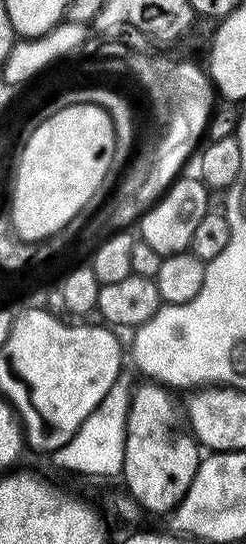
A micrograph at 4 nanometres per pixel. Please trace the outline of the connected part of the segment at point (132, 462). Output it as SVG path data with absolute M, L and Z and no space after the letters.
M145 382L133 393L125 431L125 470L123 481L138 509L164 517L179 506L187 494L203 459L203 449L189 430L179 400L168 387Z

